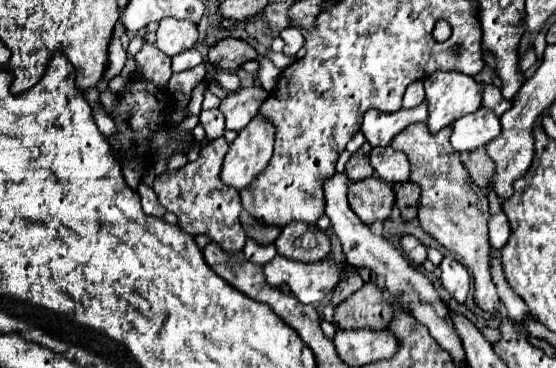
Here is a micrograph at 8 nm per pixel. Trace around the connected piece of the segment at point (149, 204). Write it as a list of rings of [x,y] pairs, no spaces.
[[[141,182],[141,184],[139,184],[139,188],[137,188],[137,192],[139,192],[139,196],[141,196],[143,212],[145,212],[145,214],[151,214],[151,216],[157,216],[157,218],[163,218],[165,208],[159,204],[159,200],[157,200],[157,196],[155,196],[153,188],[151,188],[151,186],[147,186],[145,182]]]

